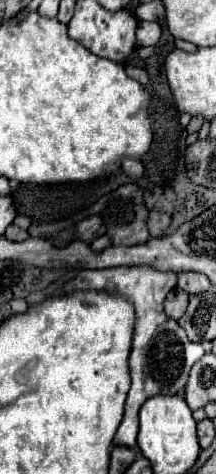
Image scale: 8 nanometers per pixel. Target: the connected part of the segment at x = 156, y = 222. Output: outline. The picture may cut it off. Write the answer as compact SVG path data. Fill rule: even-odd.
M151 209L149 211L149 219L147 219L147 227L149 227L151 237L161 237L163 231L169 227L169 221L171 221L171 217L167 213Z

